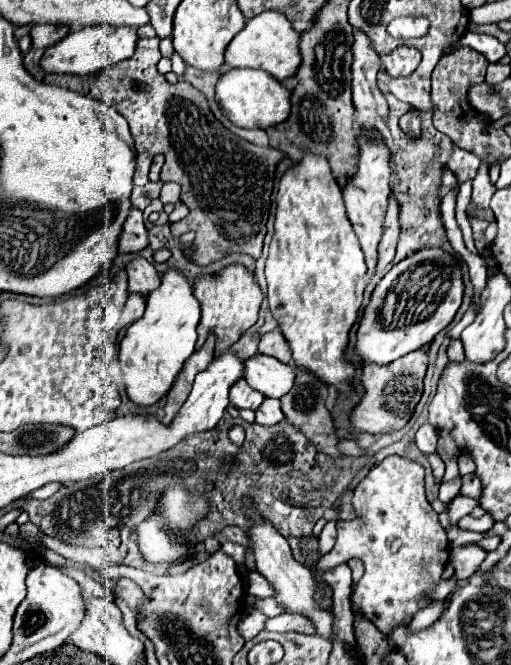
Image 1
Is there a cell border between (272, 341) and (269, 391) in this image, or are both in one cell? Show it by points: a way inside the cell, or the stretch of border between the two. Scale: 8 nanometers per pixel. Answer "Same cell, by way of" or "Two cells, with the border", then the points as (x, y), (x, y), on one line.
Two cells, with the border (258, 353), (264, 355), (271, 355), (273, 358), (279, 359), (282, 363), (292, 364)

